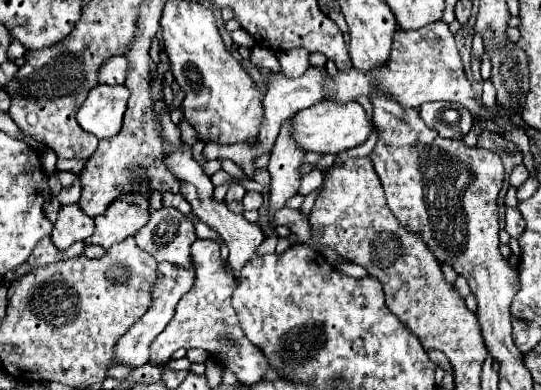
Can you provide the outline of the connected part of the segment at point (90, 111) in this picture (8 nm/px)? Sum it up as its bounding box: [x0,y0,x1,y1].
[78,85,130,139]

